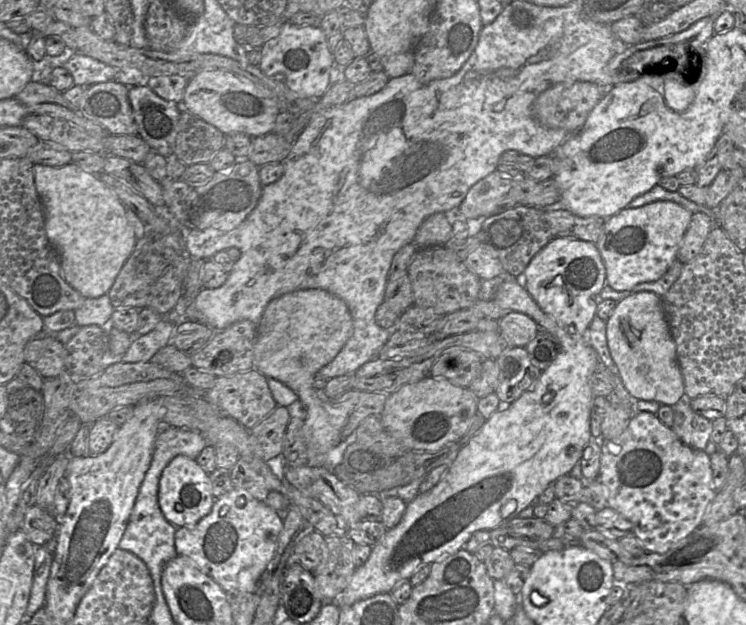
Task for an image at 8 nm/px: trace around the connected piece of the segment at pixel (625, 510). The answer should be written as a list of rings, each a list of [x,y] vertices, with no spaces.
[[[635,413],[620,436],[604,440],[601,451],[598,480],[607,491],[608,507],[631,522],[632,531],[646,552],[664,554],[702,525],[703,516],[717,491],[712,489],[710,458],[703,450],[681,442],[656,414]]]

